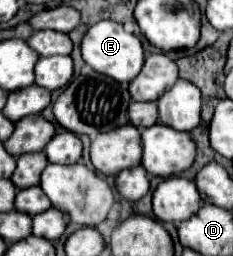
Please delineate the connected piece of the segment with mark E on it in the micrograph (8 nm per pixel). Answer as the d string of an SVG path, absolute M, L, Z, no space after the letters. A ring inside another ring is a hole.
M102 20L94 26L88 28L88 32L82 38L82 58L88 66L92 66L94 70L98 70L100 74L106 74L110 78L114 78L116 82L130 82L140 74L140 68L144 64L144 50L142 50L142 42L134 36L128 34L122 24L114 22L114 20Z

